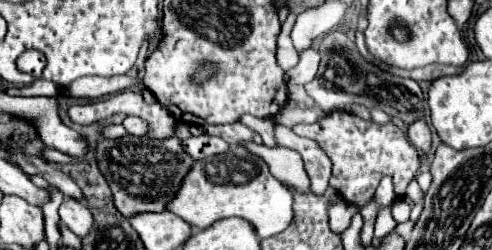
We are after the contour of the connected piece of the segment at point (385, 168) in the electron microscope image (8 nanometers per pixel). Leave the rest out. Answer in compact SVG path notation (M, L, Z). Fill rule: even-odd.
M333 111L317 123L295 125L293 131L301 137L313 139L327 153L333 163L329 185L337 189L337 193L357 209L363 209L373 199L375 189L385 175L393 179L395 197L405 197L405 189L419 169L419 155L415 147L411 147L405 133L393 123L381 125L347 111Z

